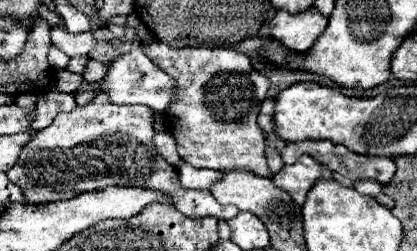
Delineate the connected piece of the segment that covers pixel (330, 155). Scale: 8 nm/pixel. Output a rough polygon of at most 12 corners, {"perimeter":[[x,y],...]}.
{"perimeter":[[328,140],[288,142],[282,162],[302,154],[354,180],[388,184],[390,158],[360,156]]}

